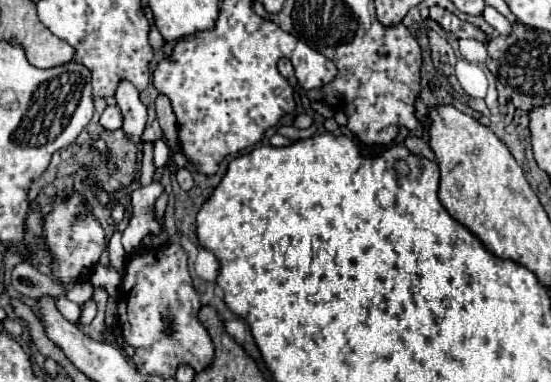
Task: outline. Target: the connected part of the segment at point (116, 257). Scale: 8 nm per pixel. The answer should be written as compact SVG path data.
M118 230L115 231L114 235L109 242L109 259L110 264L116 269L123 272L125 265L127 264L128 254L125 253L121 244L122 233Z

